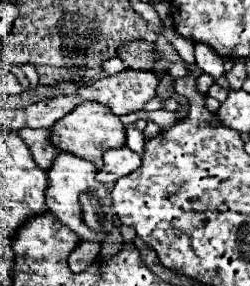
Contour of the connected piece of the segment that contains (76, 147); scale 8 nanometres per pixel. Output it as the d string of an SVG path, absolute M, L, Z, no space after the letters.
M95 103L79 105L79 109L73 109L67 117L63 117L63 121L55 123L51 127L51 131L53 131L51 143L55 143L57 149L75 153L75 155L95 163L99 169L103 167L105 151L125 145L125 125L121 123L121 119L115 117L105 105L95 105Z

